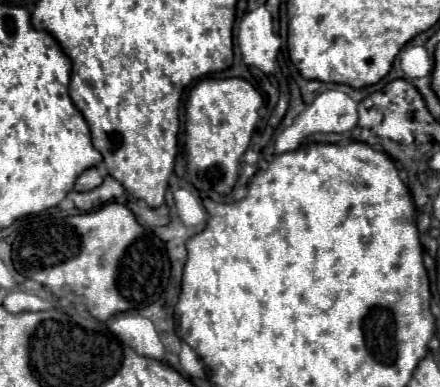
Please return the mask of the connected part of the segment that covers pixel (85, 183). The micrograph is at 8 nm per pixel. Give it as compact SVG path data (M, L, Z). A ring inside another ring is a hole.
M90 167L90 169L86 169L86 171L76 179L74 191L84 193L84 191L90 191L90 189L98 187L100 183L102 183L102 175L98 173L98 169L96 169L96 167Z

